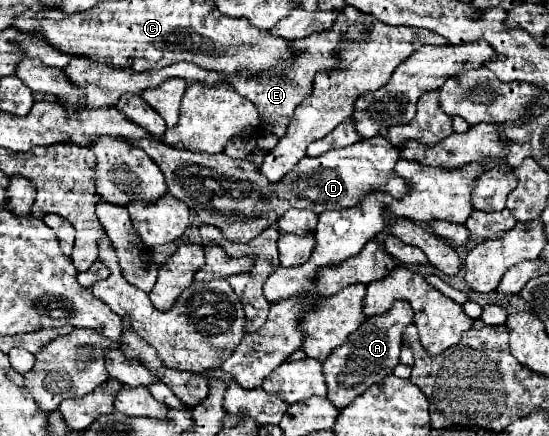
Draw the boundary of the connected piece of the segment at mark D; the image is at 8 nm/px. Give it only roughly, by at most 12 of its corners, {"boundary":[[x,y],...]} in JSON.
{"boundary":[[381,135],[303,157],[279,185],[249,159],[133,141],[231,243],[291,207],[407,193]]}

